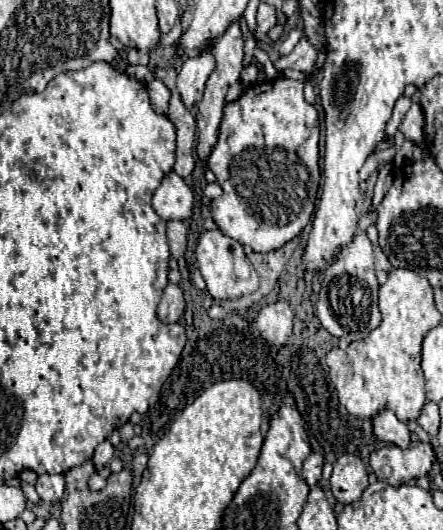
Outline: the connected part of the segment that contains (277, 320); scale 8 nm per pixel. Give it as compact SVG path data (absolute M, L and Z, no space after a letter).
M276 301L260 309L256 327L270 345L284 347L292 335L292 317L294 311L290 309L290 305L286 301Z

